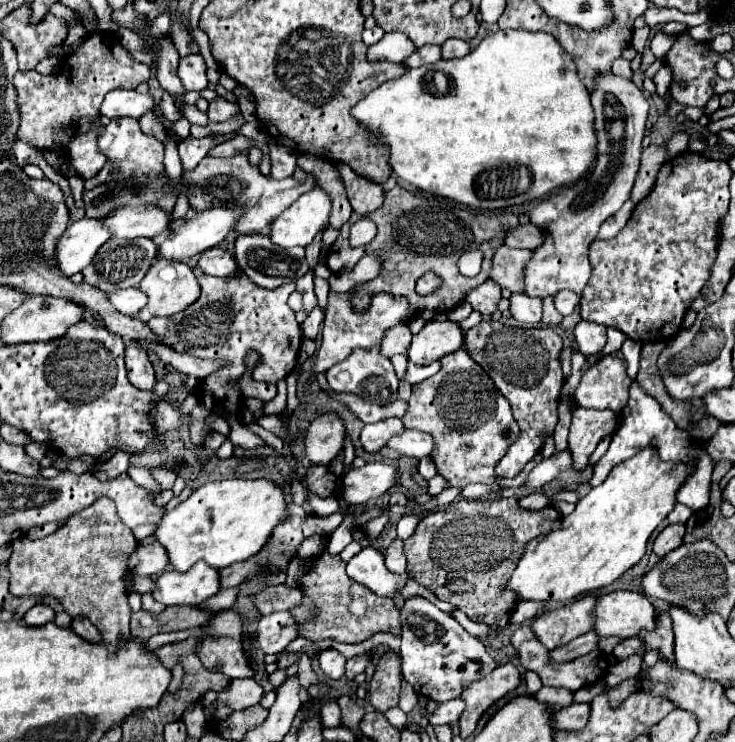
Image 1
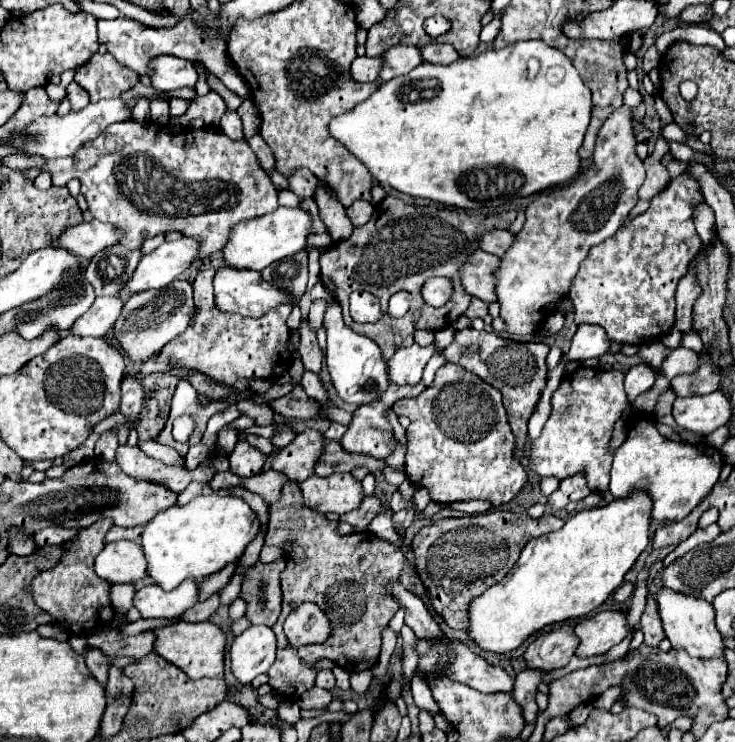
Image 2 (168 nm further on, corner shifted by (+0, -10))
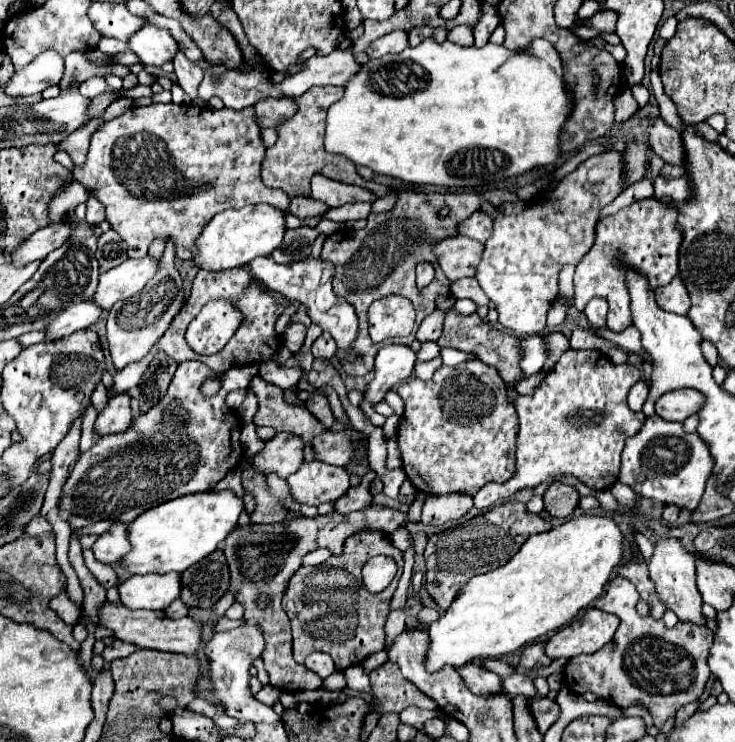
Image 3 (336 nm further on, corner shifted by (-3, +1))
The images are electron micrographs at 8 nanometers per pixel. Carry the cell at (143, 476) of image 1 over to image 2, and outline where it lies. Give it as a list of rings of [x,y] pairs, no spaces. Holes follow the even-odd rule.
[[[112,428],[112,430],[104,432],[104,434],[100,434],[94,452],[96,452],[96,456],[100,456],[100,458],[104,458],[104,460],[116,462],[116,458],[114,458],[116,448],[118,448],[118,438],[116,438],[116,432],[114,432],[114,428]]]

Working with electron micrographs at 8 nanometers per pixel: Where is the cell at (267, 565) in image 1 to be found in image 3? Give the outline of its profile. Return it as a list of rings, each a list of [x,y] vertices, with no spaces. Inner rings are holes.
[[[175,599],[175,601],[167,607],[165,613],[171,615],[171,617],[175,617],[175,619],[181,619],[181,617],[187,617],[187,615],[189,615],[189,607],[187,607],[181,599]]]

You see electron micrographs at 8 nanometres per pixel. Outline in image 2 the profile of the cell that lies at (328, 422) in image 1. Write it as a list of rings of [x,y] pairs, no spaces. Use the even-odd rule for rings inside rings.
[[[304,430],[270,458],[270,468],[284,474],[288,480],[302,482],[314,474],[314,464],[320,454],[322,434],[316,430]]]

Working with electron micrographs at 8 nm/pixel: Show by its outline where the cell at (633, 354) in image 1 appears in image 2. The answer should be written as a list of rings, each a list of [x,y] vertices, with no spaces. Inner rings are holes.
[[[632,366],[630,368],[630,372],[626,374],[626,394],[628,394],[628,400],[630,400],[630,408],[622,416],[624,422],[632,416],[632,402],[640,394],[644,394],[646,390],[650,390],[652,384],[654,384],[654,380],[656,380],[656,374],[654,374],[652,368],[648,368],[648,366]]]

